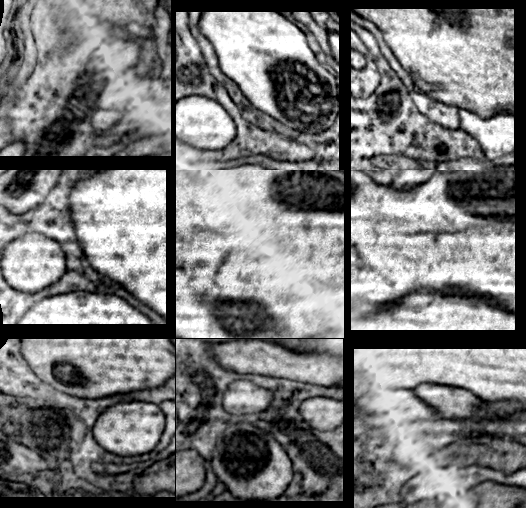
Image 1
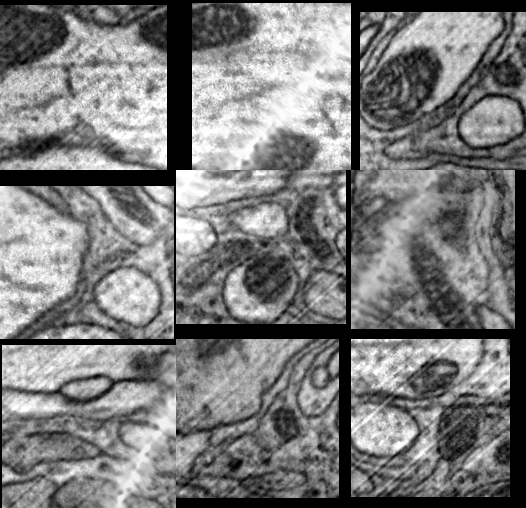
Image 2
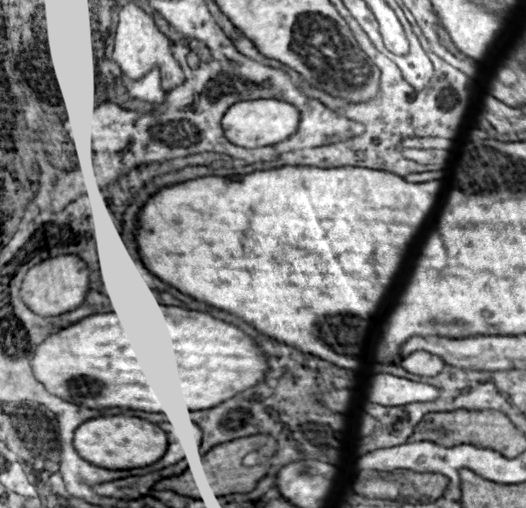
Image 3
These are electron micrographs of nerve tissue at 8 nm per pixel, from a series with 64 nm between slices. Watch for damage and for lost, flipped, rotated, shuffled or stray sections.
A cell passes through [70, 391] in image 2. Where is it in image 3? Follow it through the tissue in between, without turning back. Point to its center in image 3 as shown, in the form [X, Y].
[422, 364]

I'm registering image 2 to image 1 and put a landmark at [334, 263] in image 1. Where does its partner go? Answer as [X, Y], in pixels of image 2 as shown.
[198, 97]

